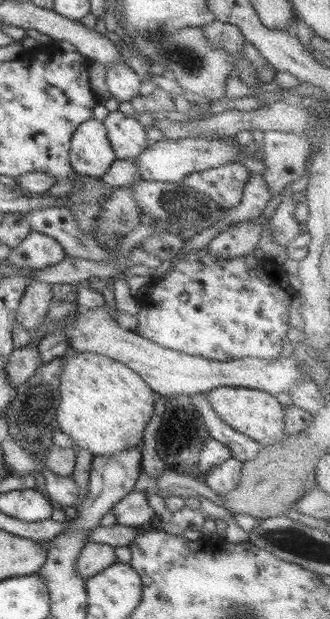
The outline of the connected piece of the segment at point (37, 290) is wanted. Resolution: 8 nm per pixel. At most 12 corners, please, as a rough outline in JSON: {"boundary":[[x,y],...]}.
{"boundary":[[30,284],[16,319],[29,331],[45,321],[52,285]]}

